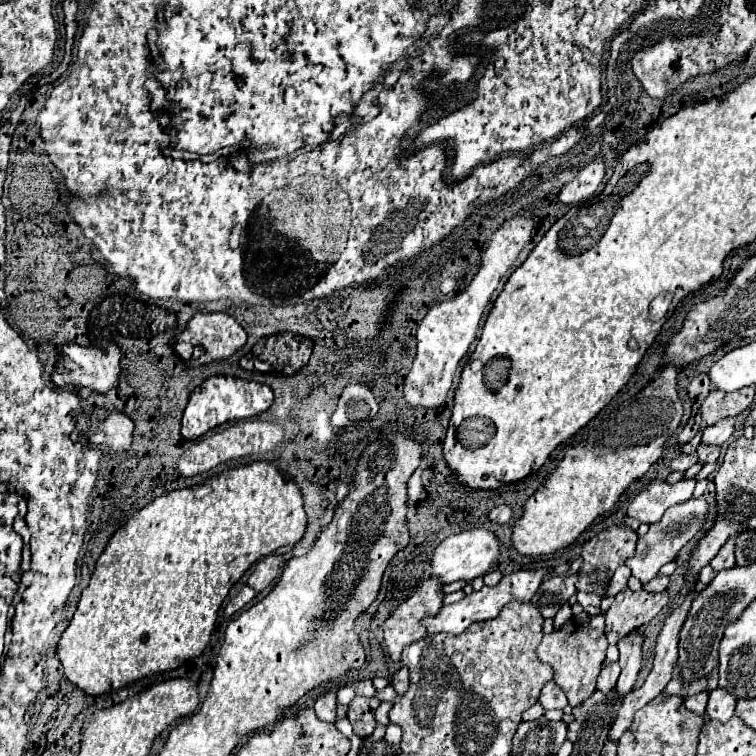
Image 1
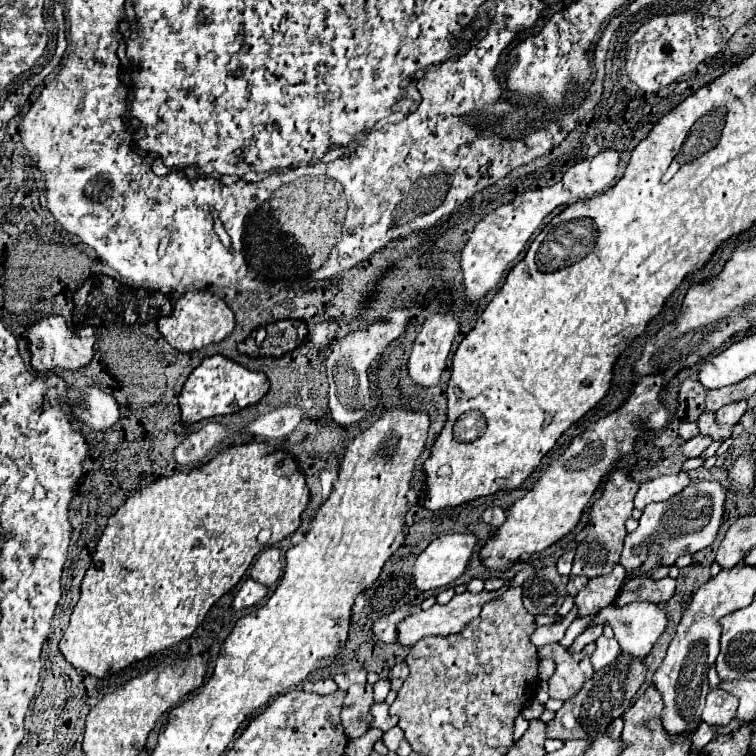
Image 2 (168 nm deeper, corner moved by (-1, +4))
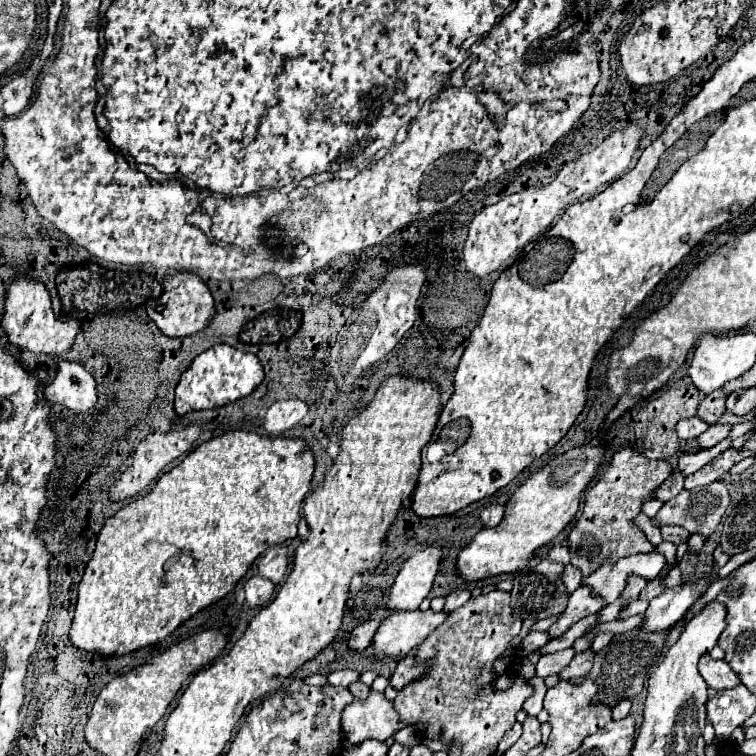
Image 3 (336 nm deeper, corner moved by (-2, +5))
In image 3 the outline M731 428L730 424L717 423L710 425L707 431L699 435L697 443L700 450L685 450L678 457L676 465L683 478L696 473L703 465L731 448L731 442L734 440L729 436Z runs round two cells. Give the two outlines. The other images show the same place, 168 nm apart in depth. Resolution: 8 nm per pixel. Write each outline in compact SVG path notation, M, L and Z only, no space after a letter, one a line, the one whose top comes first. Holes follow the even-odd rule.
M713 424L707 428L707 431L703 432L697 438L697 443L699 448L702 449L711 449L711 447L715 447L718 445L723 439L729 436L732 425L728 424Z
M727 436L718 445L711 447L711 449L700 448L700 450L685 450L684 453L678 457L676 463L678 472L683 475L683 478L688 477L692 473L696 473L703 465L715 459L717 455L730 449L733 440L734 438Z

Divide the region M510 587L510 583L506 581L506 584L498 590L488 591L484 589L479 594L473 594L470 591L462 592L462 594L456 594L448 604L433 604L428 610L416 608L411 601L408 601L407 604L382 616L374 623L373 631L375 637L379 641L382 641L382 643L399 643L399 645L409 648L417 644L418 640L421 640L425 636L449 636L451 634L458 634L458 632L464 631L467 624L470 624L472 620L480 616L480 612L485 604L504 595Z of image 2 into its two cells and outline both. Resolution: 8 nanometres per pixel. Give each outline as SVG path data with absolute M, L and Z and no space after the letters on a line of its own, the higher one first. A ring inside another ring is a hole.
M506 581L506 584L498 590L488 591L484 589L479 594L473 594L470 591L462 592L462 594L456 594L448 604L433 604L428 610L414 608L412 614L408 615L408 617L401 620L400 624L398 624L397 643L409 648L417 644L418 640L421 640L425 636L449 636L451 634L458 634L458 632L464 631L467 624L470 624L472 620L480 616L480 612L485 604L504 595L510 587L510 583Z
M408 601L407 604L382 616L374 623L373 631L375 637L382 641L382 643L397 643L398 624L400 624L401 620L412 614L414 608L416 608L414 604Z

